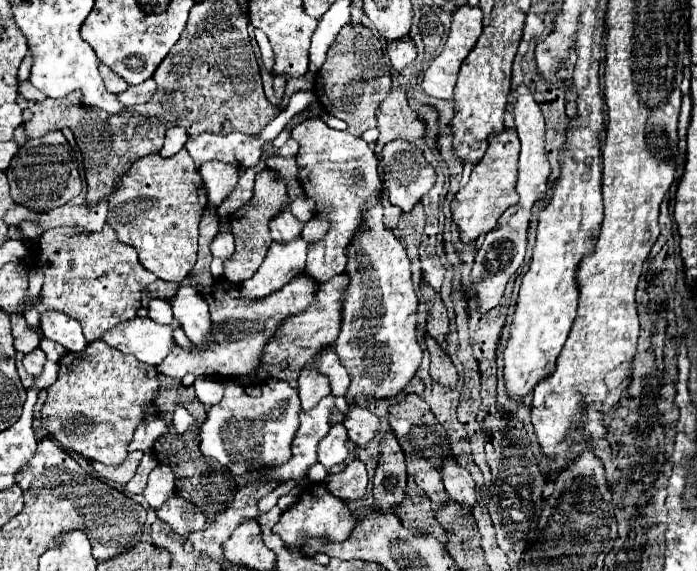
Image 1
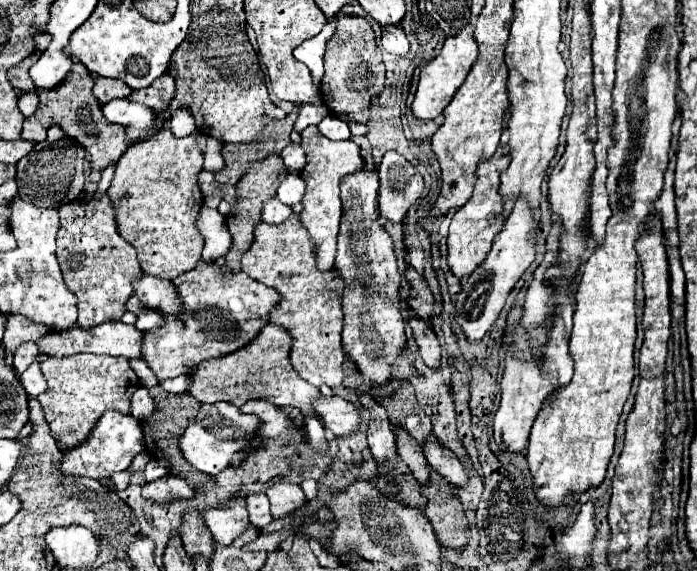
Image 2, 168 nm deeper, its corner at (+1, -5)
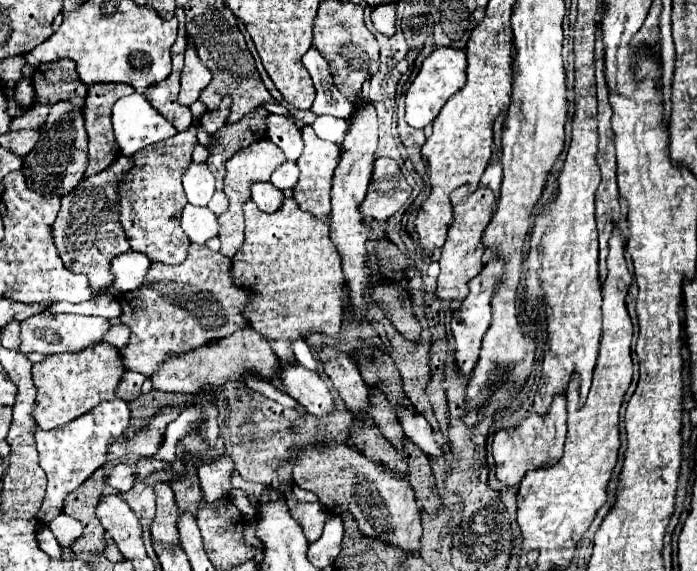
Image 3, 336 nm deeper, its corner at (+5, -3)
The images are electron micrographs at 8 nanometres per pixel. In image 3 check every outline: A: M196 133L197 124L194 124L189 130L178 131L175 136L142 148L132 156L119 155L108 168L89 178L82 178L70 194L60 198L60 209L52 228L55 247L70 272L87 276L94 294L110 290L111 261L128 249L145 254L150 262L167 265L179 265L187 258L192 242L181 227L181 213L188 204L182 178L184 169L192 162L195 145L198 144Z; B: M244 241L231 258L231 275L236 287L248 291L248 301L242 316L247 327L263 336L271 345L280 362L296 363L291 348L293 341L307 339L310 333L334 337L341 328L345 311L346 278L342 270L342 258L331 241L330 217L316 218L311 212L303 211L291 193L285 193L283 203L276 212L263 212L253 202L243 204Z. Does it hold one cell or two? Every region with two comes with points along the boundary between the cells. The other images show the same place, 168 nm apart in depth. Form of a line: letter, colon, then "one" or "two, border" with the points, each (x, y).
A: two, border (132, 156), (133, 165), (119, 181), (117, 189), (119, 196), (119, 221), (131, 248)
B: one

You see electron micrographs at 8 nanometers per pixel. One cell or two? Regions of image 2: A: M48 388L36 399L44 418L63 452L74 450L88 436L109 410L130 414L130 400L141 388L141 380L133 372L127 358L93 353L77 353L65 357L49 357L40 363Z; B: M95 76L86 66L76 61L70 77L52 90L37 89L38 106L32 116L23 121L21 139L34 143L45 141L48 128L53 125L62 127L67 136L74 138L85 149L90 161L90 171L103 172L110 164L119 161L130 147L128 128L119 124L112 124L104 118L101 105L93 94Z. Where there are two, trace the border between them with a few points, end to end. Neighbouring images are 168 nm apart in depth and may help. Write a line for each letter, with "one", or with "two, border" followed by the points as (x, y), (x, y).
A: one
B: one

